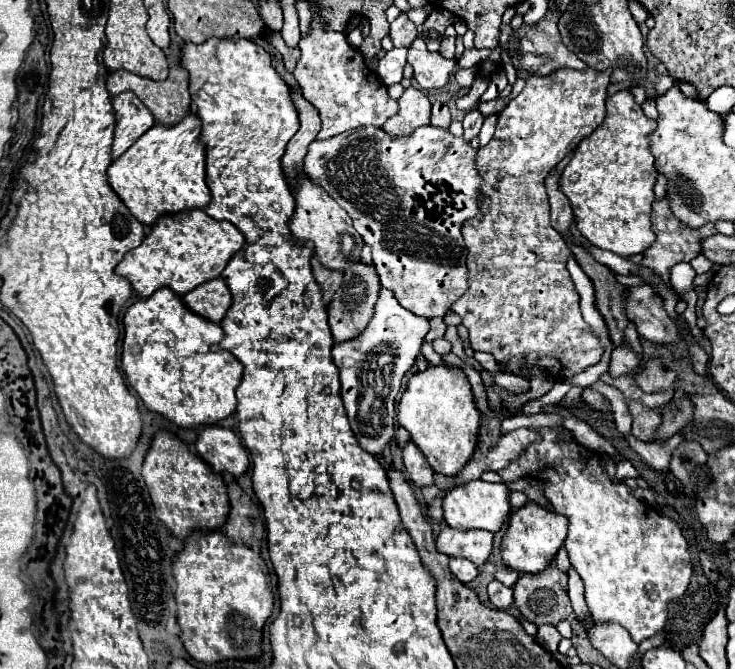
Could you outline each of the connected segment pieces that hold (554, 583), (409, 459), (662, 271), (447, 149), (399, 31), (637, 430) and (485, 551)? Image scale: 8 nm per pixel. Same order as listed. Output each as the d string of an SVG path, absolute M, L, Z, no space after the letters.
M549 564L545 570L537 574L521 574L519 580L513 584L515 594L515 606L519 612L533 624L557 624L561 620L567 620L573 614L573 606L569 602L567 594L567 574L559 570L555 564Z
M409 442L405 448L403 448L403 460L405 460L405 470L407 470L407 476L411 478L411 482L417 486L417 488L425 488L425 486L431 486L433 484L433 468L427 466L421 450L417 450L417 446L413 442Z
M655 200L653 202L653 214L651 214L651 222L653 222L653 230L657 234L657 240L645 250L645 260L641 262L643 266L655 270L665 282L669 280L669 268L677 262L689 262L691 258L695 258L701 248L699 248L699 240L705 236L715 234L715 226L701 226L697 230L689 230L689 226L677 222L677 218L673 218L667 200Z
M359 126L327 140L309 144L305 174L321 186L353 218L357 232L373 252L381 286L391 290L399 304L423 318L445 316L451 304L467 290L467 250L461 226L477 216L481 202L481 176L475 168L477 150L445 128L421 126L411 136L389 138L383 128Z
M401 12L397 20L391 22L391 40L395 46L411 46L417 38L417 26L409 20L407 12Z
M629 402L629 412L633 416L633 428L631 428L633 436L643 442L653 440L661 424L661 412L649 410L641 402Z
M443 526L437 536L437 550L447 556L463 556L475 562L477 568L483 566L493 546L493 534L487 530L453 530Z

